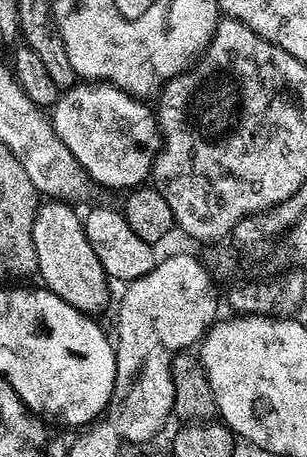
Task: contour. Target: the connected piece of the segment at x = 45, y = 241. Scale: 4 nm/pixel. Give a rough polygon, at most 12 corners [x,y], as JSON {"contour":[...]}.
{"contour":[[40,202],[33,249],[42,286],[79,311],[111,299],[80,212]]}

